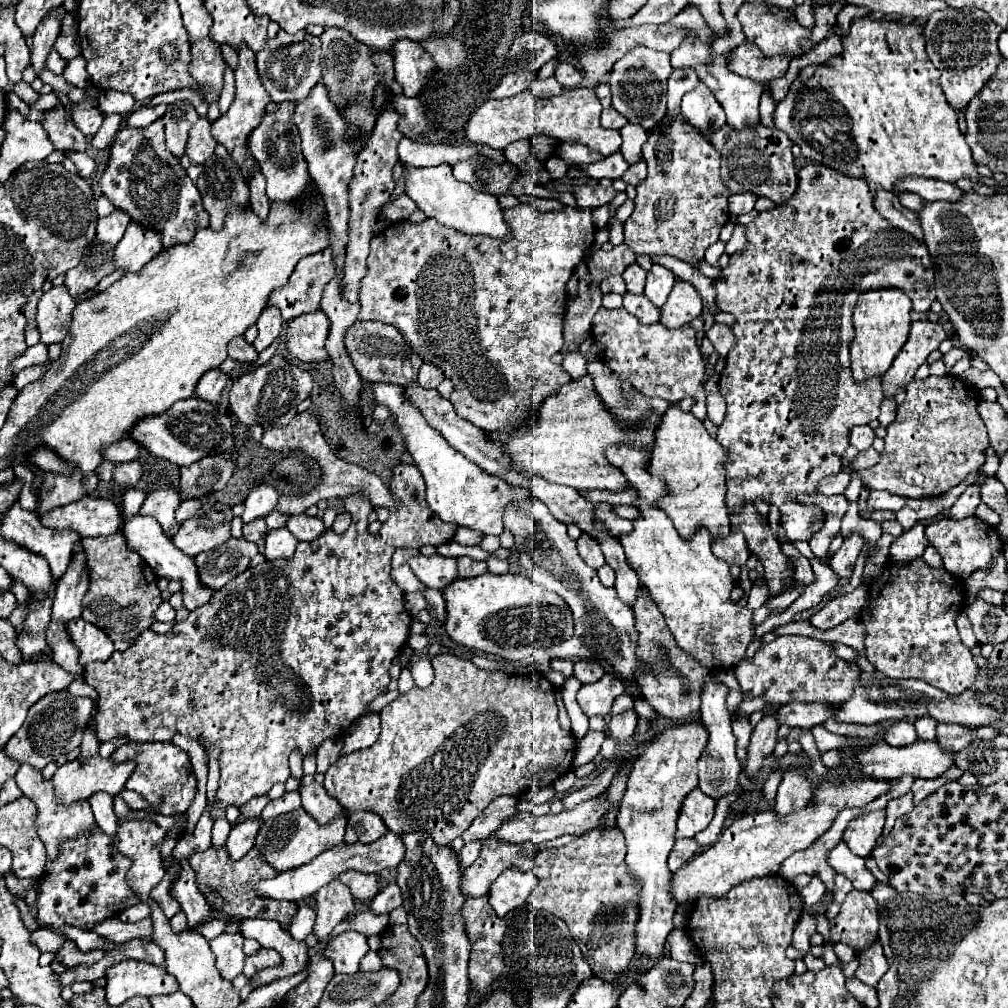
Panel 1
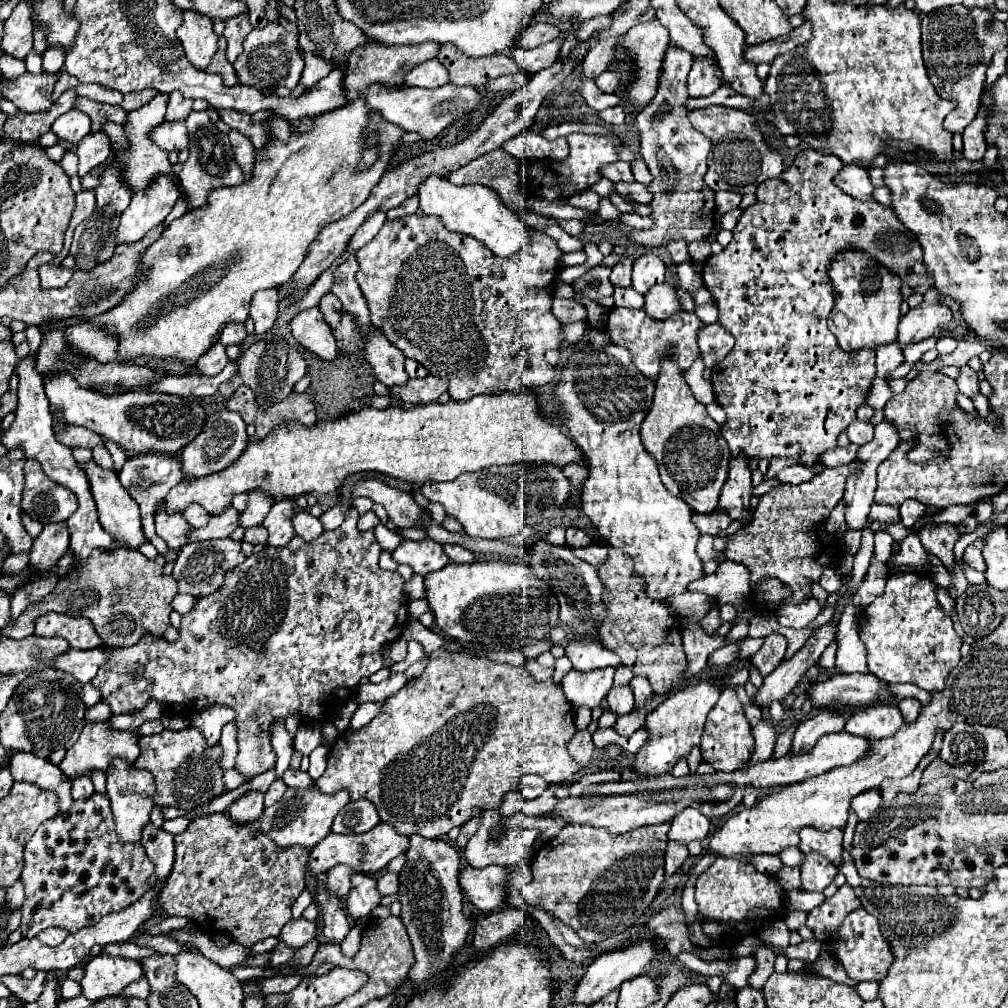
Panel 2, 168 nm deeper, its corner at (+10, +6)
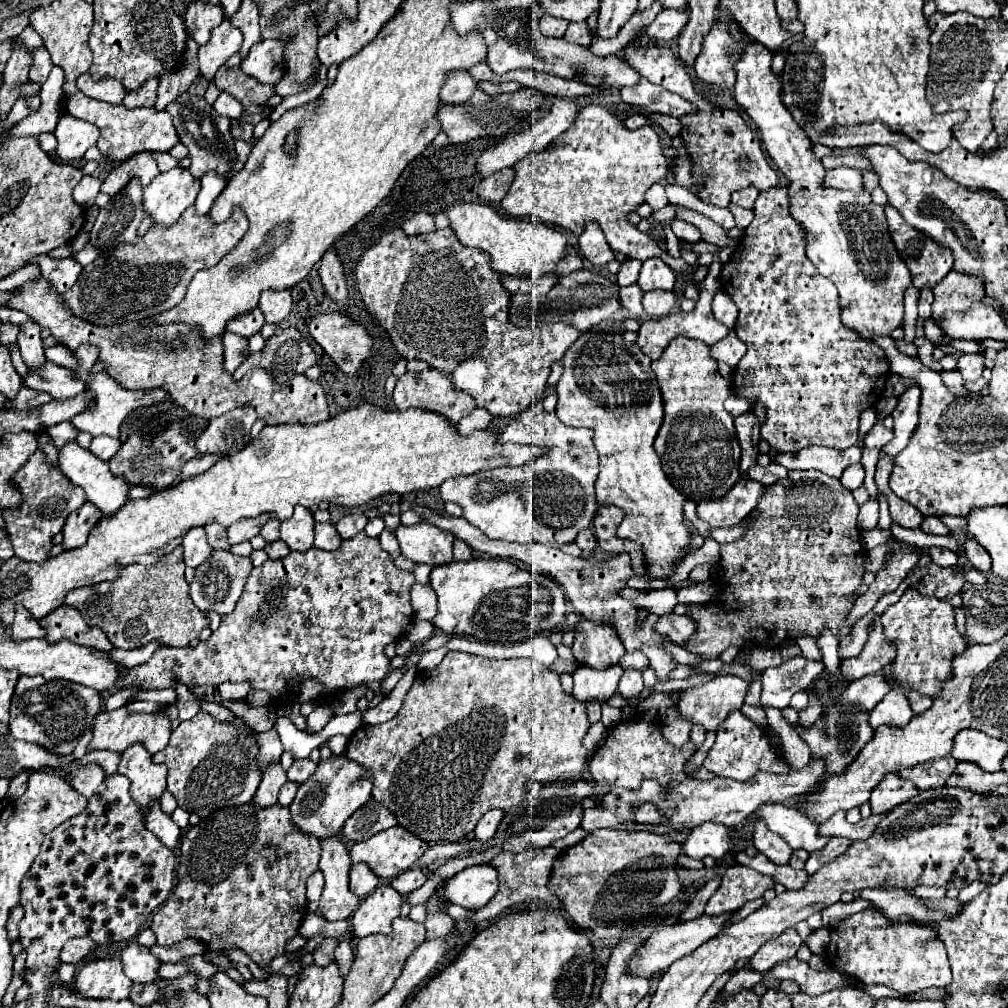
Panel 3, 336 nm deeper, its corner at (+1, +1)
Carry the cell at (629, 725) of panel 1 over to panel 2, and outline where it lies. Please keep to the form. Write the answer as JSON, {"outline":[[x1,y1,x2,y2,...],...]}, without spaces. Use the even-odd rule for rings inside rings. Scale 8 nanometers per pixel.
{"outline":[[622,686,622,688,612,688,606,696,606,706,616,714,616,716,624,716,630,714,634,708,634,698,632,698,632,690,630,686]]}

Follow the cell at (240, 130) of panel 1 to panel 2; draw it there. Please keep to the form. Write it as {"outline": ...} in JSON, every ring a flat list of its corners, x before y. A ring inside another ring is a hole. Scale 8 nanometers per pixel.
{"outline":[[234,16,234,18,228,18,226,22,226,28,224,28,224,38,228,42,228,50,226,50,226,56,230,60,230,64,236,62,236,56,240,56,242,52,242,42,244,38,252,32,252,24,248,22,248,16]]}

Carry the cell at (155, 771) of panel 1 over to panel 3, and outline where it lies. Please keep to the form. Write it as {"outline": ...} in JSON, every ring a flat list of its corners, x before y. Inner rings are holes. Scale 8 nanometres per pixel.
{"outline":[[199,711,189,721,183,721,173,733,169,745,153,755,153,761,165,763,169,767,167,789,177,799,179,807,207,817,209,813,249,803,261,783,261,769,257,765,259,745,255,731,247,725,245,731,239,731,229,721,219,721,213,715]]}

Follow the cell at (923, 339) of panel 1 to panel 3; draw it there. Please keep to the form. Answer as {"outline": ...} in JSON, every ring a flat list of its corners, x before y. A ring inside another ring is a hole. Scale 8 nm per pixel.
{"outline":[[951,269,935,287,933,301,933,317,941,317,947,309,965,311,973,303,985,297,985,283,979,277,965,277,965,273,957,273]]}

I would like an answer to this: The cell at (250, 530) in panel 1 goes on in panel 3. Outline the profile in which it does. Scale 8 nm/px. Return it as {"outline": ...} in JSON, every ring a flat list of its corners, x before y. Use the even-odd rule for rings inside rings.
{"outline":[[279,539,279,541,273,541,273,543,267,543,265,545,265,551,267,551,267,555,269,555,269,559,283,559,283,557,287,557,289,555,289,547]]}

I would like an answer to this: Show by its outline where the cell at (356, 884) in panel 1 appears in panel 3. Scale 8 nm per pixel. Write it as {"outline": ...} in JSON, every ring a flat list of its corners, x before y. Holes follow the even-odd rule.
{"outline":[[381,885,367,899,361,901,359,909,351,917,351,925,357,937,369,937,375,933,389,935,391,923,399,917,401,895,393,891,393,887]]}

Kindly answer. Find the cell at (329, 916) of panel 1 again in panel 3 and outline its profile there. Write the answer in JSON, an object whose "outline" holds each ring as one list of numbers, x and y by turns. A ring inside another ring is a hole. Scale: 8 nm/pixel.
{"outline":[[357,863,351,867,351,873,349,873,351,893,365,899,369,893,373,893,373,889,377,889,377,885,379,885,379,877,373,875,373,871,365,863]]}

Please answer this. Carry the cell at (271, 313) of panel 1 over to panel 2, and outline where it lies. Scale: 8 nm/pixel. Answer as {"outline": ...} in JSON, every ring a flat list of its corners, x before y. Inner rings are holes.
{"outline":[[276,288,260,290,252,296,250,318,254,320,254,334,262,336,268,332,278,316,278,292]]}

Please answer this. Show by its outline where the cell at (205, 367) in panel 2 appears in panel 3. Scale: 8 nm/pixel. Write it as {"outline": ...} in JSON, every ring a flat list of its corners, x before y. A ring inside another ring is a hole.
{"outline":[[225,331,223,345,225,345,225,369,227,369,227,373,233,373,247,359,249,341,245,341,245,337,237,337,237,335]]}

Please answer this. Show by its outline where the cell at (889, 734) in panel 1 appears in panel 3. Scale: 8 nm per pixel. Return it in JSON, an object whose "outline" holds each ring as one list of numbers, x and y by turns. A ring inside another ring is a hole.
{"outline":[[893,687,885,699,871,711,871,727,877,729,881,725,889,725,889,727,905,727,909,723,909,719,913,717,913,711,909,707,905,689,901,687]]}

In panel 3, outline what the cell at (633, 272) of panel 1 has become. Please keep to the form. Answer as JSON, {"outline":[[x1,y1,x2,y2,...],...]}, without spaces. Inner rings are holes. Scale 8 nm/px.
{"outline":[[627,259,621,265,621,271,617,273,617,285,619,287,627,287,631,283,637,283,637,275,641,269,641,261,639,259]]}

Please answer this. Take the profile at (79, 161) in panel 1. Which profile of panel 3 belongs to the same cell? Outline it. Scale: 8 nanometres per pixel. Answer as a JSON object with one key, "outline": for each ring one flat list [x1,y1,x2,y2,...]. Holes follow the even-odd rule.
{"outline":[[43,133,43,135,39,135,39,145,41,145,41,149,43,149,47,155,53,155,53,153,55,153,55,145,57,145,55,135,53,135,53,133]]}

